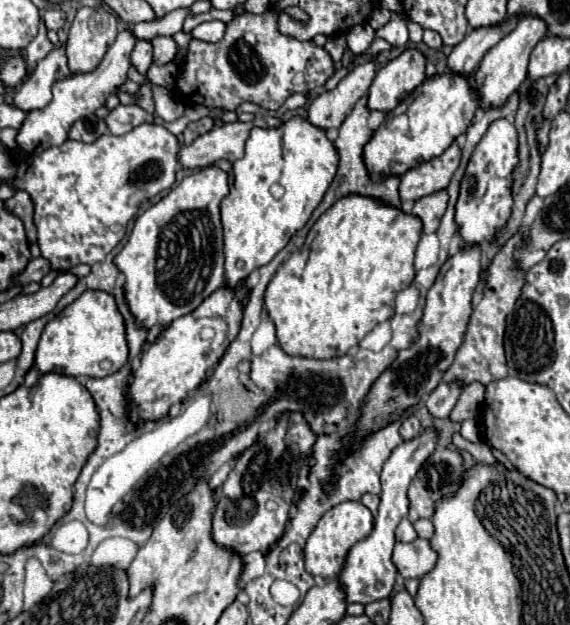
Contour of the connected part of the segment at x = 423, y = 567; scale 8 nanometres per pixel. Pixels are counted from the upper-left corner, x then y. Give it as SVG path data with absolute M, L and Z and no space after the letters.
M416 538L410 544L398 542L392 560L402 578L420 580L420 576L426 576L436 566L436 550L424 538Z

